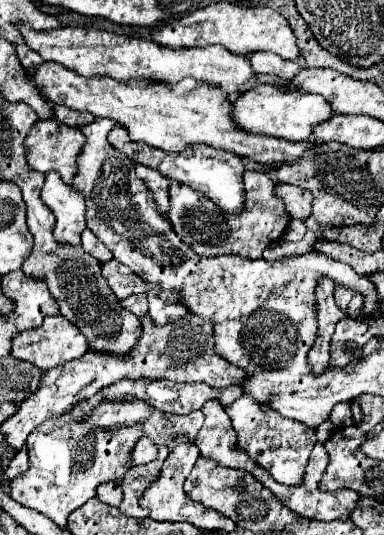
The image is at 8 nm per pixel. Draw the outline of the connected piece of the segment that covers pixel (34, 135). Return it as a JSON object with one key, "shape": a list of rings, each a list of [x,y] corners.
{"shape":[[[38,120],[26,138],[26,158],[32,170],[38,170],[42,174],[56,170],[62,174],[64,182],[72,184],[72,178],[76,176],[78,170],[76,158],[82,152],[82,146],[84,146],[84,134],[78,128],[70,128],[56,120]]]}

